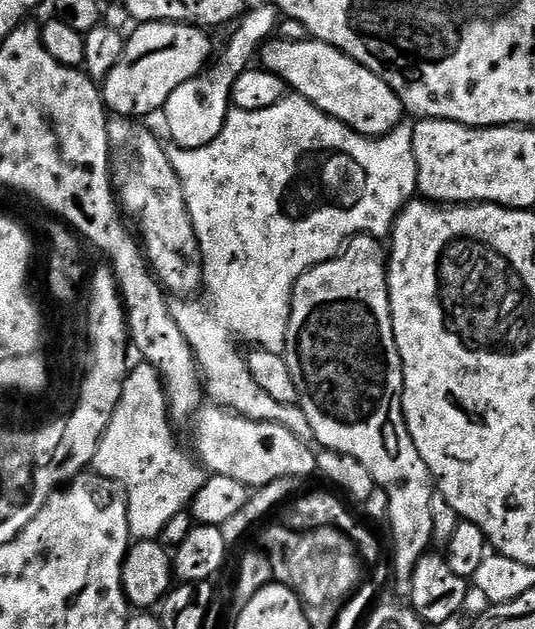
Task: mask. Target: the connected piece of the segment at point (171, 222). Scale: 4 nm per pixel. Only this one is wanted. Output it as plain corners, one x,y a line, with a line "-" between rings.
110,117
109,140
114,147
126,146
130,150
125,179
119,182
119,202
124,213
137,221
139,241
149,259
150,270
170,295
196,295
193,293
203,286
201,249
197,246
195,228
187,212
181,182
169,159
169,150
161,147
160,140
145,124
132,118

